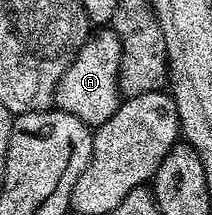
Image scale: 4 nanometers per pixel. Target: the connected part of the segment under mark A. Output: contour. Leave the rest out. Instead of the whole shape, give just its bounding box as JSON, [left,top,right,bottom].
[54,28,122,128]

